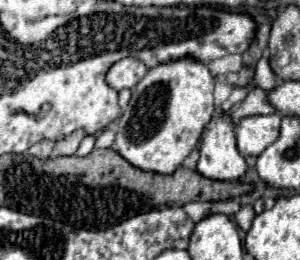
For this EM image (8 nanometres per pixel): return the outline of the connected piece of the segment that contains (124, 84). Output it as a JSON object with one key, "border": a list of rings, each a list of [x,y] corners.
{"border":[[[126,57],[120,59],[118,63],[114,63],[106,75],[106,81],[112,89],[122,91],[122,89],[132,89],[136,87],[136,83],[146,75],[148,67],[134,57]]]}

